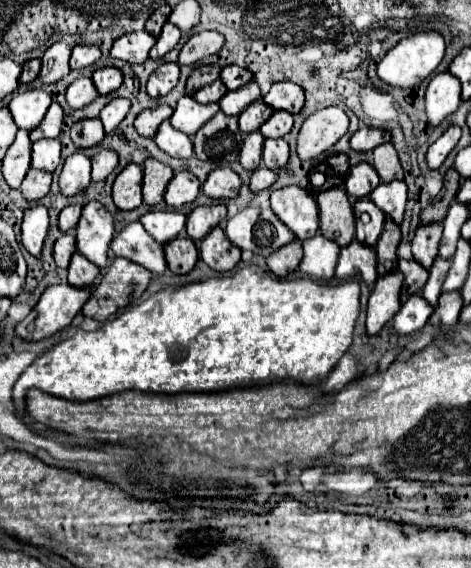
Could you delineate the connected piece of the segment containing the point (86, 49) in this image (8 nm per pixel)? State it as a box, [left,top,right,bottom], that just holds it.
[70,46,100,70]

